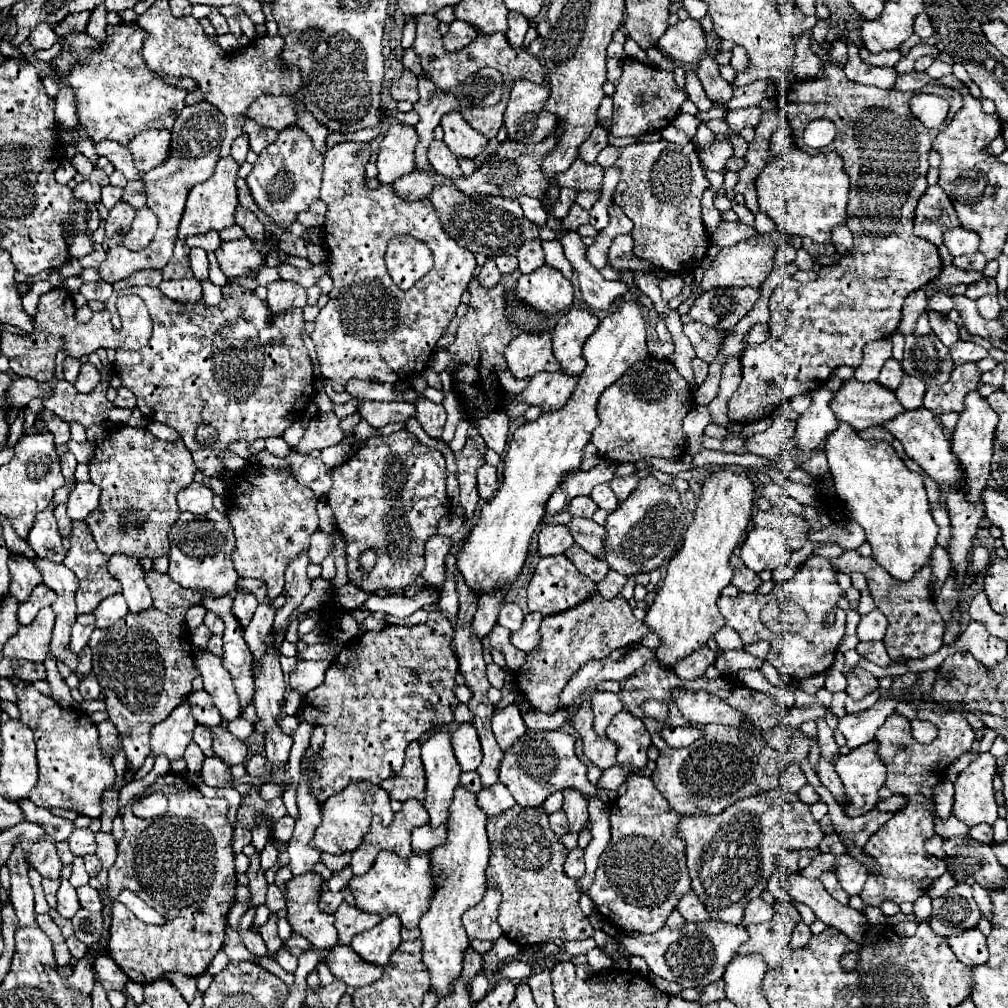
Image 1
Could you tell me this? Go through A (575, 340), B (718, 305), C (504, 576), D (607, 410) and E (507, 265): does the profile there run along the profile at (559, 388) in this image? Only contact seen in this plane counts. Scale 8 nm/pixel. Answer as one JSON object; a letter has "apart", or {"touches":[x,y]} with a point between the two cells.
{"A":{"touches":[567,375]},"B":"apart","C":{"touches":[566,400]},"D":"apart","E":"apart"}

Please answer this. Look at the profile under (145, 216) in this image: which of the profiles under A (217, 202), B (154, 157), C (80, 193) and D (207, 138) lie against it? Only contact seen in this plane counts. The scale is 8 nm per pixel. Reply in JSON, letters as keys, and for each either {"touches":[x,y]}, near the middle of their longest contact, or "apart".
{"A":"apart","B":"apart","C":"apart","D":{"touches":[152,236]}}

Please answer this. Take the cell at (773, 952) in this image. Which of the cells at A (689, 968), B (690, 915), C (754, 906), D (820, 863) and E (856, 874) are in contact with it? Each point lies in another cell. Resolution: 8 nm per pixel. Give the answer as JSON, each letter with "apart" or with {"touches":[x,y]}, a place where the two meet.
{"A":{"touches":[744,942]},"B":"apart","C":{"touches":[761,922]},"D":"apart","E":"apart"}

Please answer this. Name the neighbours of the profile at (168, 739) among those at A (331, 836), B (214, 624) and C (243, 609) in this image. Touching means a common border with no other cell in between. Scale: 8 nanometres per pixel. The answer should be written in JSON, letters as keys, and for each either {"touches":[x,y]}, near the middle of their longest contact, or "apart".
{"A":"apart","B":"apart","C":"apart"}

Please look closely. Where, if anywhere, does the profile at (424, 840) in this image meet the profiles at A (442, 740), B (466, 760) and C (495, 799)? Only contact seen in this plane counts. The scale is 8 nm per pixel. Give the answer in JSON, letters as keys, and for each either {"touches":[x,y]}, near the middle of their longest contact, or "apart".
{"A":{"touches":[435,827]},"B":"apart","C":"apart"}

